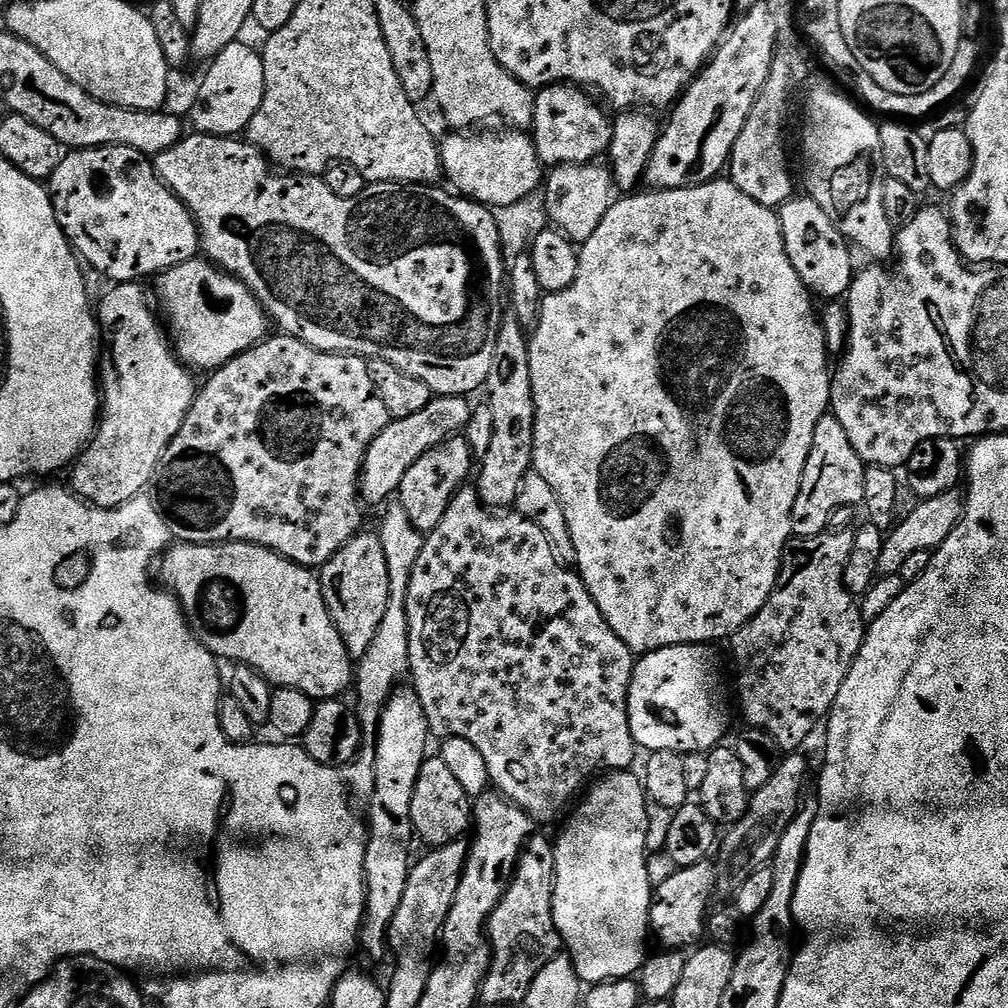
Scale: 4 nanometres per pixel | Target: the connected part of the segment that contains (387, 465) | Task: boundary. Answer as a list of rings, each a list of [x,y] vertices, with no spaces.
[[[436,396],[418,414],[410,418],[392,420],[370,446],[364,459],[364,470],[360,474],[360,494],[365,505],[391,501],[400,491],[406,470],[422,458],[434,446],[438,446],[449,436],[463,433],[464,427],[473,423],[472,408],[463,396]]]

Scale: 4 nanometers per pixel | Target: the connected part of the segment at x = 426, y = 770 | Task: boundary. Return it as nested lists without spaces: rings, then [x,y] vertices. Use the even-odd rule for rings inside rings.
[[[439,754],[429,755],[425,760],[422,770],[416,779],[414,786],[414,800],[410,802],[410,818],[412,819],[412,831],[417,837],[420,836],[432,848],[446,846],[451,840],[459,840],[465,835],[464,831],[469,831],[474,820],[474,800],[473,797],[462,790],[462,785],[454,778],[454,773],[448,769],[446,762]]]

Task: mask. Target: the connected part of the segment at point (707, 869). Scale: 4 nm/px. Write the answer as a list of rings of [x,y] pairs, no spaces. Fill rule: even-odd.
[[[703,860],[694,866],[677,868],[666,882],[655,885],[652,894],[652,909],[648,915],[650,932],[653,937],[661,940],[663,947],[668,950],[684,950],[687,944],[695,945],[699,936],[706,932],[706,917],[710,911],[712,896],[716,892],[715,863]]]

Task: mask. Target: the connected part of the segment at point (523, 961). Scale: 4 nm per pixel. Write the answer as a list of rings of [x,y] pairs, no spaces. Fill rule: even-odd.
[[[539,834],[524,845],[520,864],[506,894],[488,919],[488,942],[492,950],[492,966],[480,988],[480,1000],[488,1004],[520,1004],[528,999],[528,991],[538,978],[538,970],[553,960],[562,948],[560,932],[554,922],[554,890],[556,862],[554,844]]]

